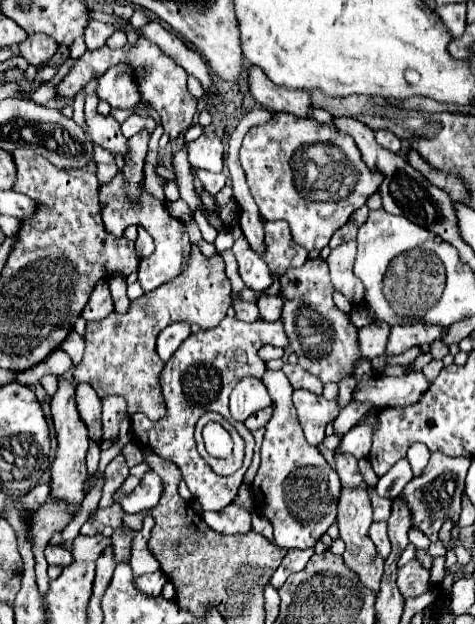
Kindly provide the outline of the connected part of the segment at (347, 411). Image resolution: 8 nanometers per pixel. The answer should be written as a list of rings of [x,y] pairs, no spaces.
[[[352,400],[346,407],[341,409],[341,412],[333,422],[334,433],[339,435],[346,434],[371,408],[372,404],[369,404],[369,402]]]

